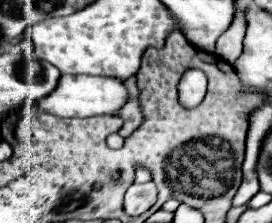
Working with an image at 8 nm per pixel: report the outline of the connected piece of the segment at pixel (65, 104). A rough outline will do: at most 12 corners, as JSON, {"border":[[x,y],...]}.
{"border":[[60,76],[36,106],[54,116],[116,114],[118,78]]}

